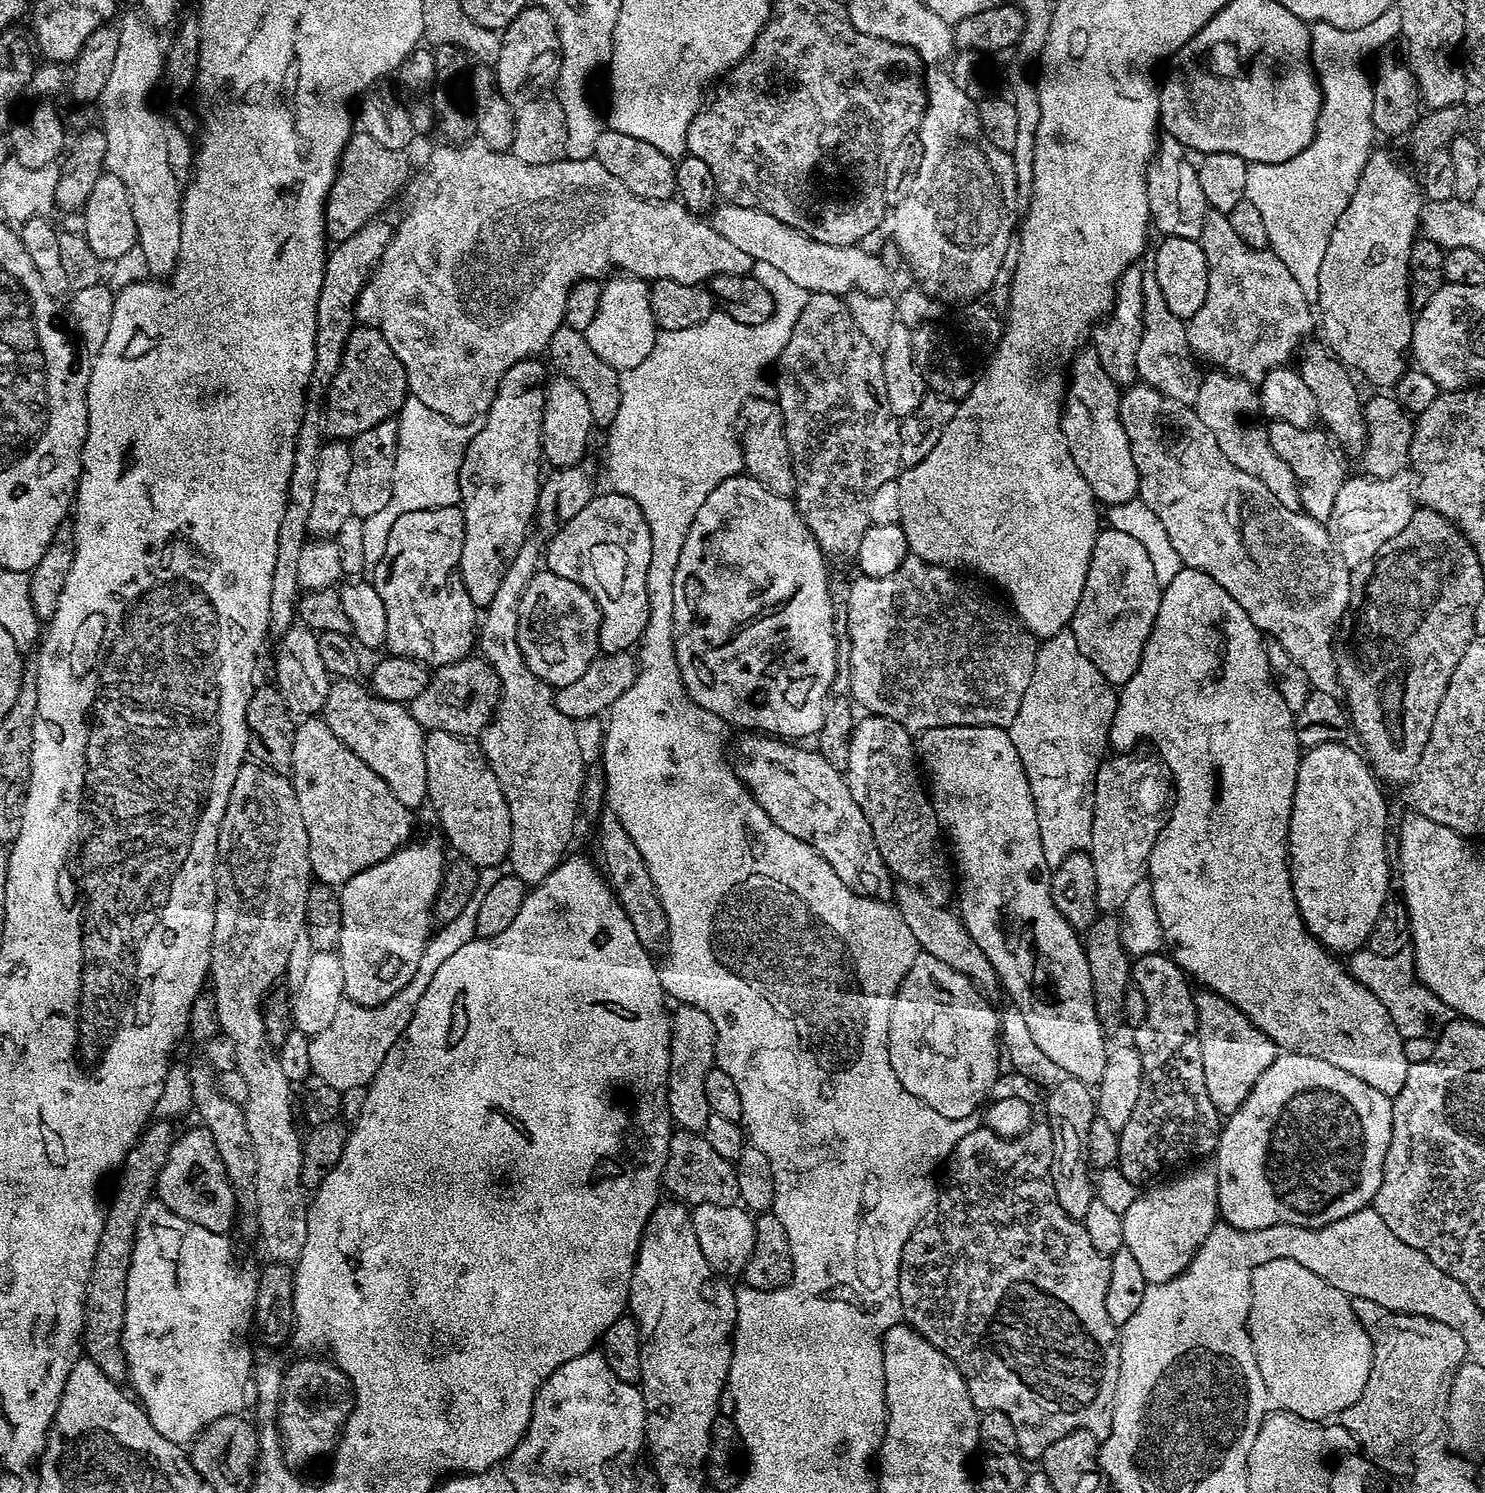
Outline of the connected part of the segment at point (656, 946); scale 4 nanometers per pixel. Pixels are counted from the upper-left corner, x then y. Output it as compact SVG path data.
M611 810L601 811L598 819L600 822L596 836L600 839L599 863L608 886L618 898L622 910L626 910L626 918L630 918L630 926L634 926L634 934L638 934L642 946L649 953L663 953L668 938L668 923L662 910L662 902L650 878L650 870L646 870L646 862L642 854L638 854L638 846L634 846L630 834L626 834L626 826L622 826L620 819Z

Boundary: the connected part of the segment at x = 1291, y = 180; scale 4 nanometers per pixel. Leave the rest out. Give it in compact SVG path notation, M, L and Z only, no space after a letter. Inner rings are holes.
M1393 6L1386 14L1374 18L1370 26L1362 26L1354 30L1332 28L1329 24L1312 24L1312 67L1320 86L1320 117L1316 123L1316 136L1294 158L1277 164L1249 164L1246 170L1245 200L1254 204L1262 216L1266 230L1267 247L1282 260L1290 270L1291 277L1298 282L1308 301L1315 302L1318 298L1318 266L1322 266L1322 257L1326 255L1326 245L1330 242L1330 234L1342 218L1342 210L1350 202L1354 190L1358 186L1358 178L1372 156L1374 145L1372 136L1372 115L1374 114L1374 76L1367 68L1368 59L1375 57L1392 39L1400 36L1400 10Z

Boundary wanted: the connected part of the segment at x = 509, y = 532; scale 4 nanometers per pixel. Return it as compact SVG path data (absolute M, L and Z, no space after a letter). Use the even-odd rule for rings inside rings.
M529 358L510 366L506 374L502 374L502 382L498 382L498 390L494 394L494 402L490 406L486 419L479 425L480 432L472 436L472 441L465 443L464 454L460 459L460 500L459 507L464 513L464 545L460 559L460 577L466 586L466 594L470 594L472 603L486 606L490 598L498 591L502 583L502 574L506 574L506 566L514 562L514 554L529 539L536 515L536 503L540 493L542 471L542 414L544 413L544 376L545 365L536 358Z

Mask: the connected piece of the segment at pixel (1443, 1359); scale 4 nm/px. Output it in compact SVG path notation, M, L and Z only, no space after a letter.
M1366 1298L1353 1299L1352 1309L1372 1346L1372 1365L1366 1386L1362 1386L1362 1394L1358 1394L1358 1400L1347 1410L1339 1413L1338 1423L1354 1436L1361 1453L1364 1451L1370 1459L1376 1460L1378 1469L1387 1472L1392 1464L1400 1464L1400 1460L1392 1460L1392 1456L1404 1456L1408 1448L1424 1444L1432 1432L1441 1435L1450 1382L1468 1356L1468 1347L1464 1335L1454 1330L1454 1326L1446 1326L1446 1322L1434 1322L1410 1312L1392 1312Z

